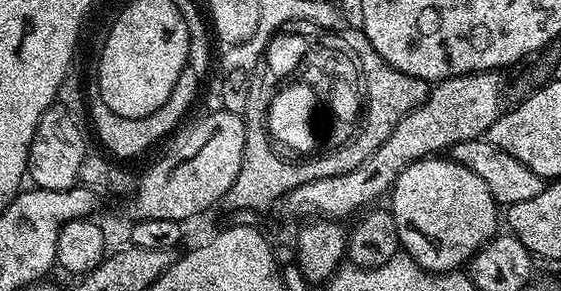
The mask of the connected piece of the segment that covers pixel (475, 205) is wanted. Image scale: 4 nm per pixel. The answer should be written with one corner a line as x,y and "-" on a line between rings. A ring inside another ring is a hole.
431,155
407,165
394,181
388,200
388,208
396,219
398,244
405,256
435,275
461,270
499,232
500,209
480,175
472,175
468,167
460,167
460,163
442,155

